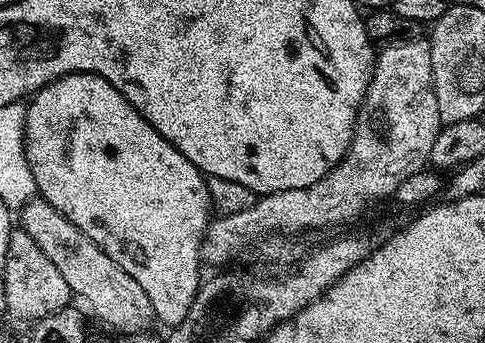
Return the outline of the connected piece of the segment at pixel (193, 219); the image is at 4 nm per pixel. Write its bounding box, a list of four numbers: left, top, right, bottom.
[25,73,211,327]

